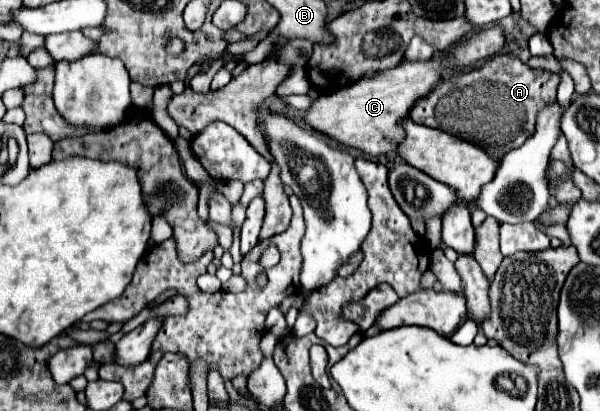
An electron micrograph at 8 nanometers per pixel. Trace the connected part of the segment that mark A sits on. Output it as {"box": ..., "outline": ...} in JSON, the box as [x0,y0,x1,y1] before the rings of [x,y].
{"box":[409,55,557,159],"outline":[[[497,55],[481,69],[455,75],[445,79],[445,83],[439,83],[437,91],[415,103],[409,119],[471,141],[495,159],[501,159],[507,151],[521,147],[523,137],[533,135],[537,113],[555,101],[557,85],[557,73],[531,69],[513,55]]]}

